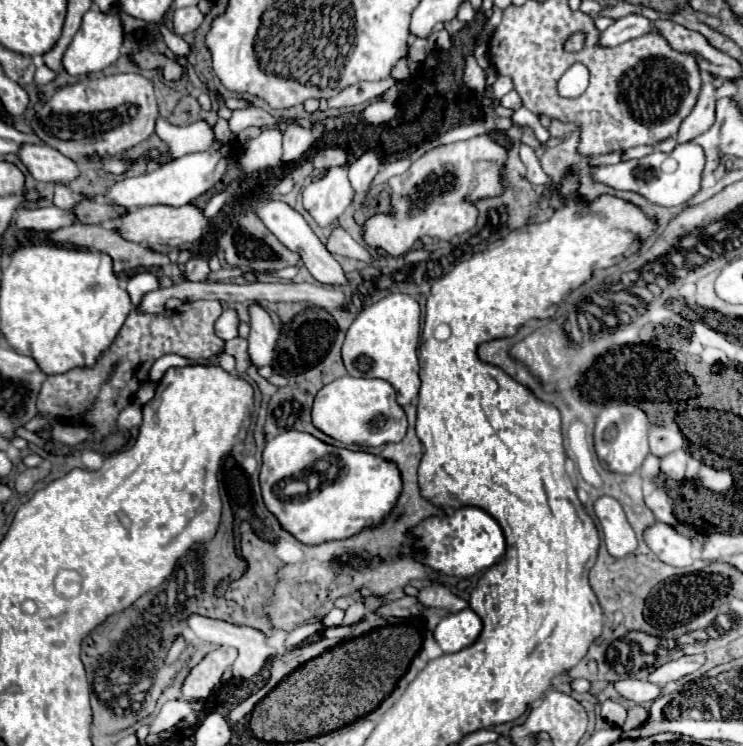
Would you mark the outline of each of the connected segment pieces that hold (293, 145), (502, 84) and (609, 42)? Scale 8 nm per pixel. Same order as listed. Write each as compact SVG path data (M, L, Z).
M291 118L283 134L283 162L285 164L299 162L311 150L313 142L315 142L313 132L301 126L299 122L295 122L295 118Z
M499 76L497 82L493 84L493 94L495 94L497 98L501 98L501 96L505 96L509 90L513 90L513 80L511 80L509 76Z
M631 14L631 16L625 16L621 20L615 20L607 30L603 30L599 34L597 44L601 48L615 48L615 46L619 46L619 44L623 44L627 40L639 38L639 36L649 34L649 32L653 32L651 22L647 18L643 18L643 16Z

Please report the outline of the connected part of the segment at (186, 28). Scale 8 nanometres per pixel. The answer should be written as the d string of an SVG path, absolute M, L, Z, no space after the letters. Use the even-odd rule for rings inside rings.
M195 6L177 10L177 12L175 12L175 18L177 18L177 14L179 14L179 20L177 20L179 26L175 24L175 32L177 32L179 36L183 36L183 34L187 34L187 32L191 32L191 30L195 30L195 28L199 28L199 24L203 22L203 16L201 16L201 12L199 12Z

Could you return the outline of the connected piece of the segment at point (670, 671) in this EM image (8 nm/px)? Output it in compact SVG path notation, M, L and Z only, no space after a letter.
M693 654L693 656L681 656L677 660L671 660L671 662L665 662L661 666L657 666L649 676L647 680L653 682L653 684L665 684L665 682L671 682L671 680L679 680L691 672L697 672L705 662L705 656L703 654Z

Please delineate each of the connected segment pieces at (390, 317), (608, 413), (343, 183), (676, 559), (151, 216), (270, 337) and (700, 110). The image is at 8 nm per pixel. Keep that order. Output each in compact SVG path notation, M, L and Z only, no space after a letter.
M391 294L367 306L351 324L343 344L343 362L349 376L387 380L399 396L397 402L405 408L419 396L421 388L417 348L419 330L421 330L421 310L419 304L407 294Z
M609 402L597 416L595 452L597 452L597 458L607 464L607 470L623 472L623 474L635 472L643 464L645 456L649 454L645 412L641 408L625 404L625 402Z
M349 164L327 168L323 178L303 188L303 206L321 226L335 222L353 198L355 190L349 182Z
M655 522L647 532L645 540L649 548L659 556L661 562L669 566L689 566L693 564L693 544L671 526Z
M187 204L183 208L173 208L173 206L145 206L137 210L129 210L123 216L115 220L115 230L119 232L121 238L137 244L183 244L183 242L197 242L203 232L209 228L209 220L203 218L203 210L195 208L193 204Z
M251 306L249 316L251 316L251 320L249 320L251 334L247 338L249 340L249 358L257 368L272 365L275 360L279 332L263 308Z
M705 84L701 88L701 94L699 94L699 100L697 100L695 108L683 120L683 124L677 132L677 140L679 142L689 142L689 140L697 138L699 134L703 134L713 122L715 122L715 86Z

